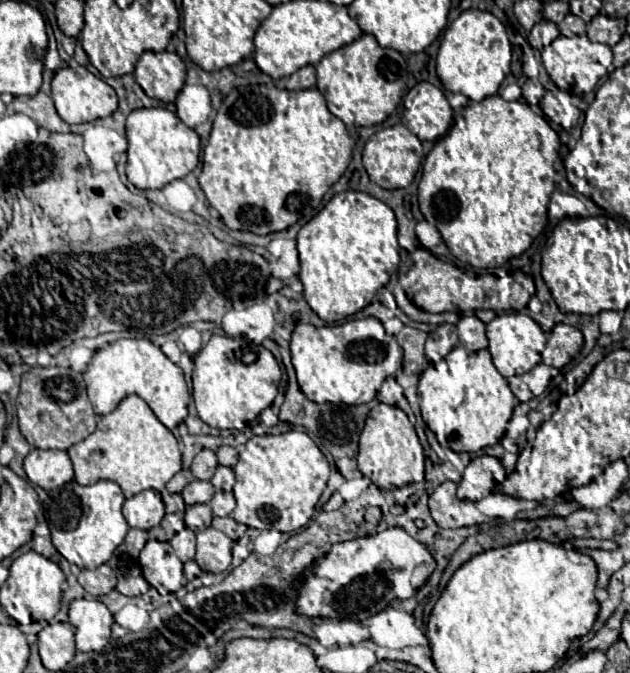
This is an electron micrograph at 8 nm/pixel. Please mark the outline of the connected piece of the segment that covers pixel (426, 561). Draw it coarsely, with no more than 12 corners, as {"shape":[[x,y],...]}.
{"shape":[[403,529],[333,545],[297,611],[365,621],[435,559]]}

